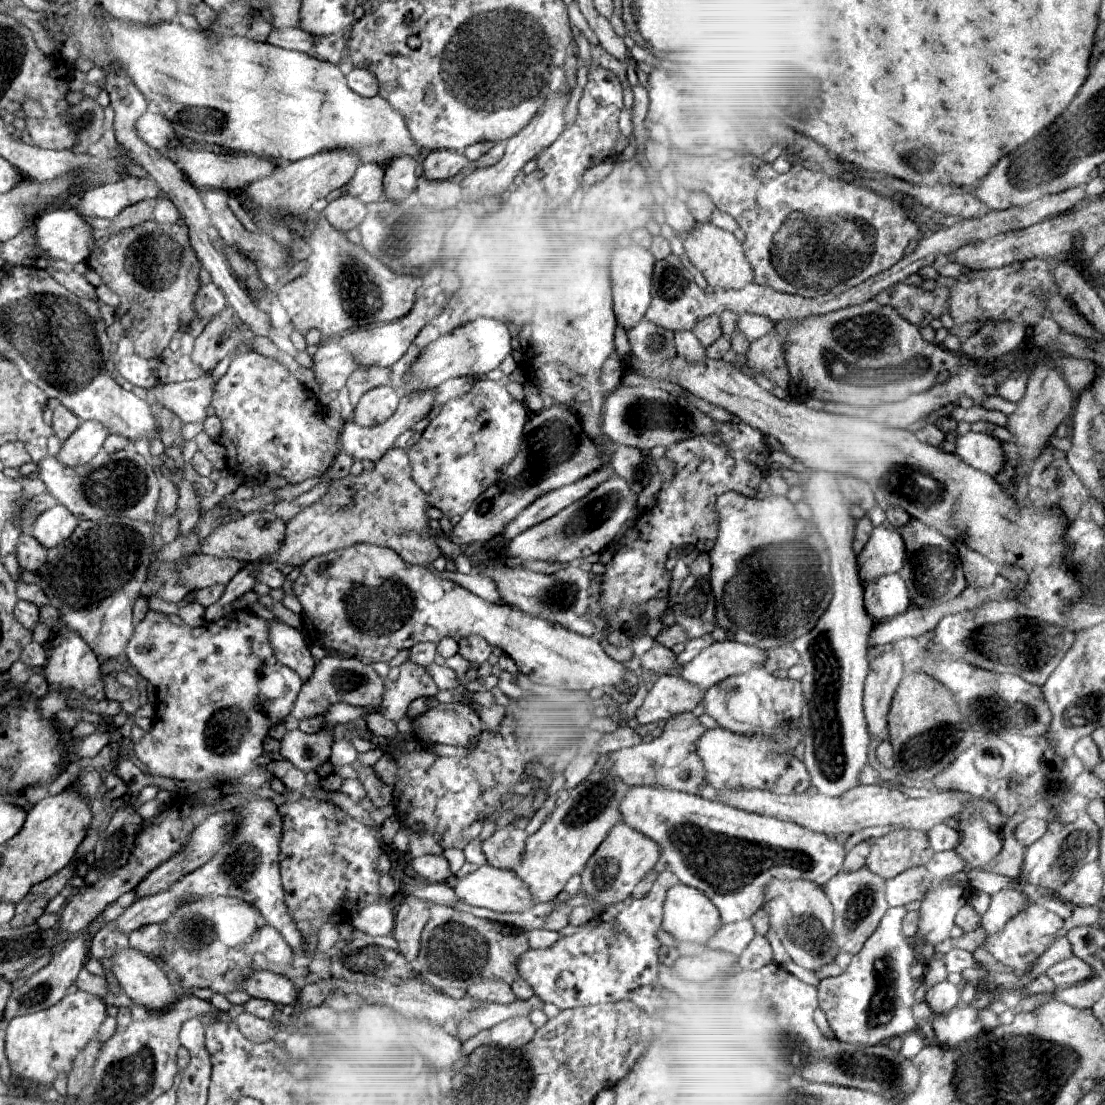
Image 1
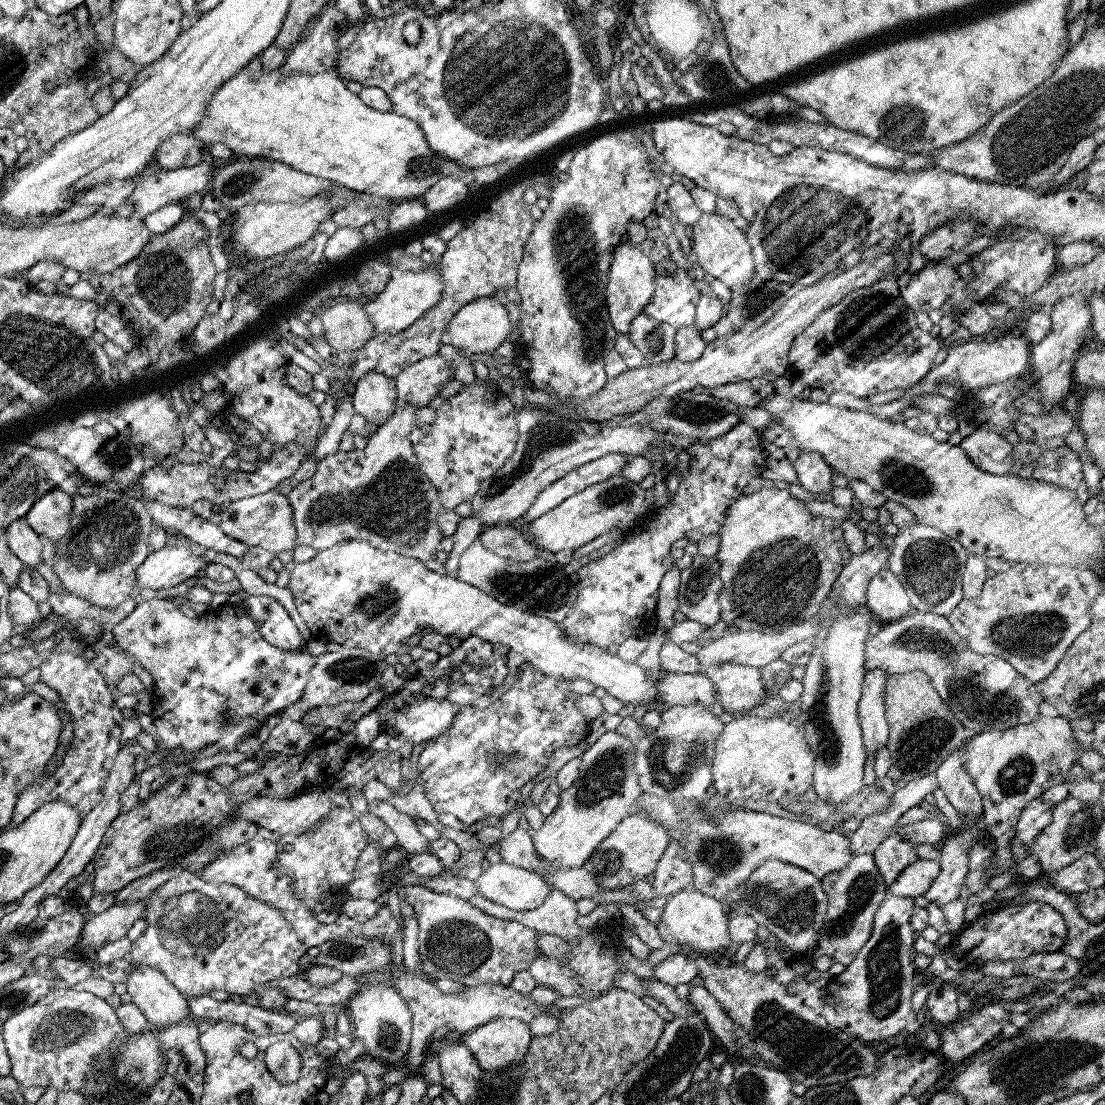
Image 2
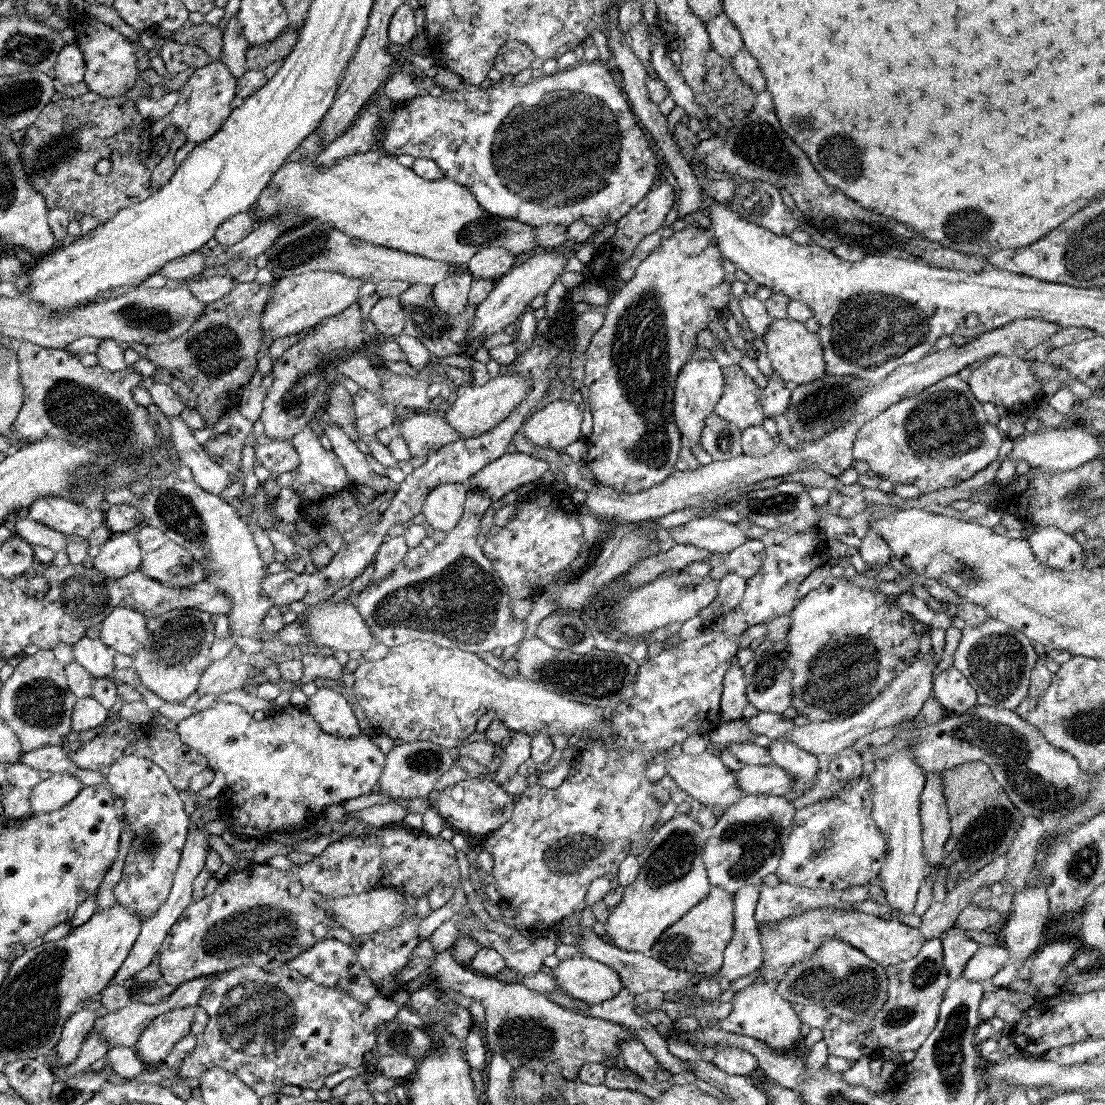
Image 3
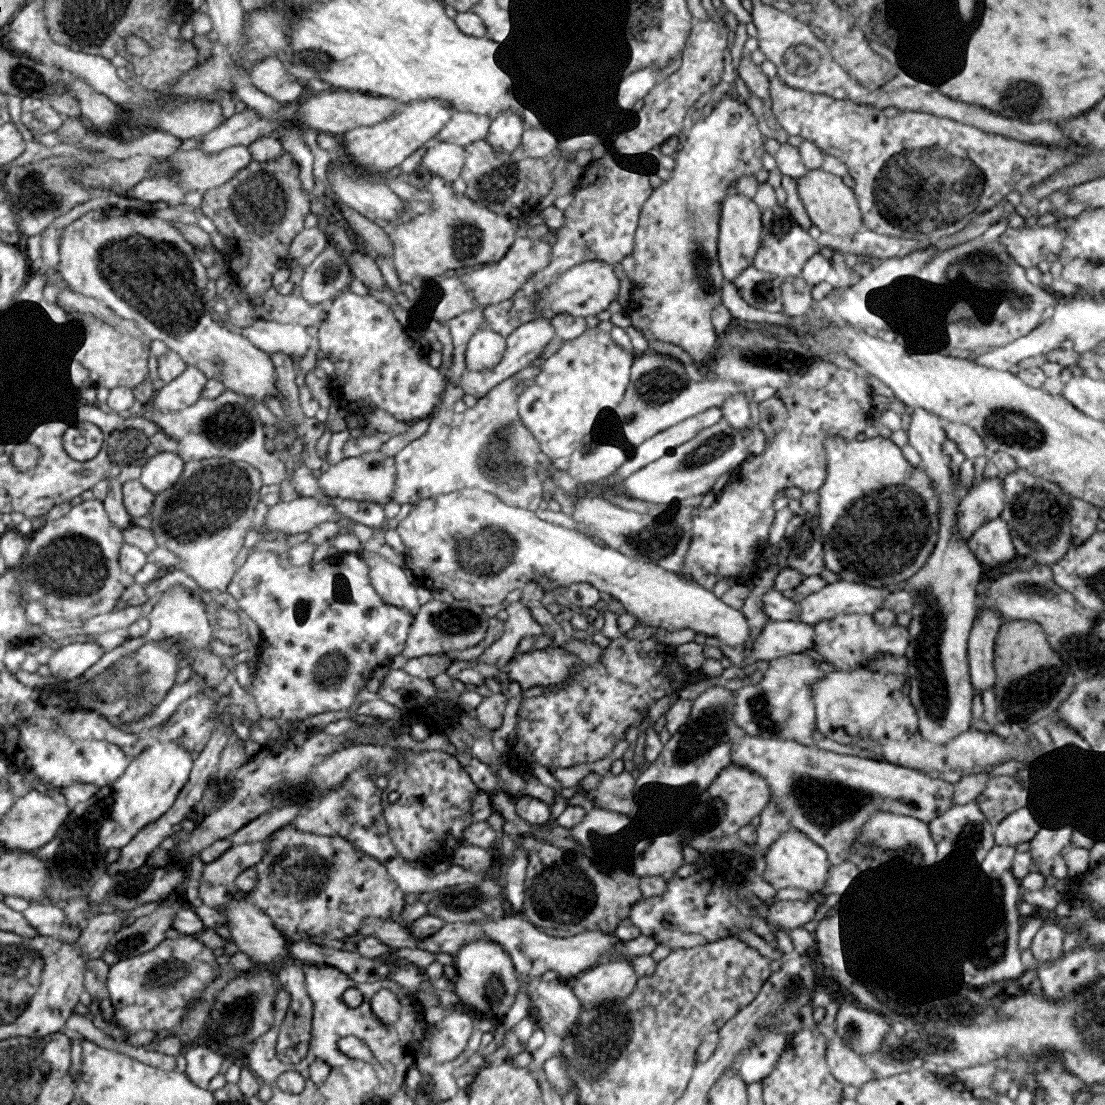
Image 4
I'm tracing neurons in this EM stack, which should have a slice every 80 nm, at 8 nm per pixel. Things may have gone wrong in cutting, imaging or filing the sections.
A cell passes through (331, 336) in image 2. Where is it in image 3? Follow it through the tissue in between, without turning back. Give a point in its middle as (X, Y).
(426, 434)

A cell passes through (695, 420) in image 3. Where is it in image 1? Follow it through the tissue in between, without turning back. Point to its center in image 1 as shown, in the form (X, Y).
(631, 268)

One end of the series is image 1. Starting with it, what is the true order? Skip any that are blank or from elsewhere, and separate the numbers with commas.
1, 4, 2, 3

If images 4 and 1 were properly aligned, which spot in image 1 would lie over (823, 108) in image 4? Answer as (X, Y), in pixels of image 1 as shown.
(717, 164)

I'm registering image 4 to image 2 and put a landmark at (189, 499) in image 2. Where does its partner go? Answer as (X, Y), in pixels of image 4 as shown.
(302, 460)

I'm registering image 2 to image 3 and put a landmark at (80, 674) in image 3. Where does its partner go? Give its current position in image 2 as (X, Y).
(11, 567)

